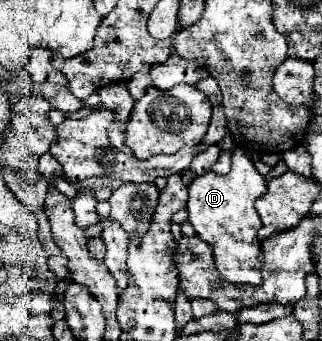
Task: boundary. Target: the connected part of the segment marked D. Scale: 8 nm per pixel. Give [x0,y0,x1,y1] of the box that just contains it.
[188,148,266,286]

